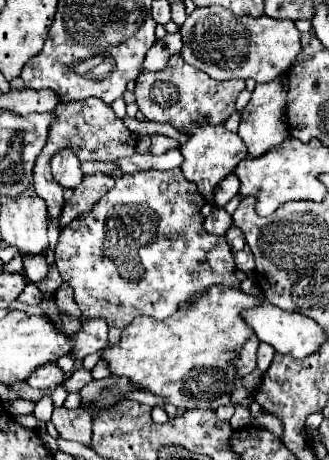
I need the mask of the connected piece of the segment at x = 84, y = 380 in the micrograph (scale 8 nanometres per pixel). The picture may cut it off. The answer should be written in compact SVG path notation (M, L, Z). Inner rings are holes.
M81 368L72 373L71 376L64 381L64 387L69 393L79 392L82 387L92 380L91 371Z

